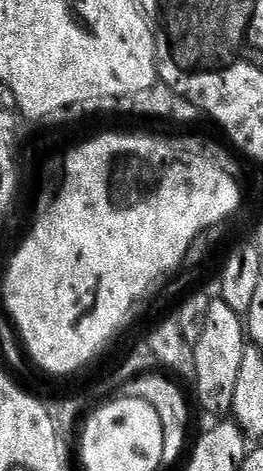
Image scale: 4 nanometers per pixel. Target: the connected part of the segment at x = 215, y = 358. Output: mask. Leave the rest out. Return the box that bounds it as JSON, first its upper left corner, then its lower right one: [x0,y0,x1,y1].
[194,299,246,414]

